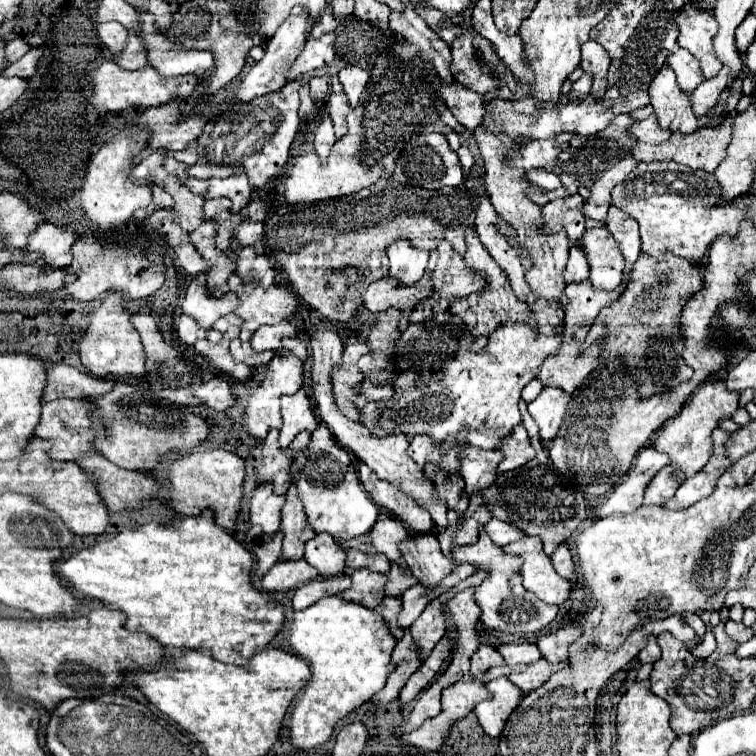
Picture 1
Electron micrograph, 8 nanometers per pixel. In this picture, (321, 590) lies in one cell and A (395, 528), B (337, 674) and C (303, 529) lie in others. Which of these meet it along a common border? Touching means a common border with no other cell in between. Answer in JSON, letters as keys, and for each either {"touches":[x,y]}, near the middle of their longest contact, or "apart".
{"A":"apart","B":{"touches":[315,602]},"C":"apart"}

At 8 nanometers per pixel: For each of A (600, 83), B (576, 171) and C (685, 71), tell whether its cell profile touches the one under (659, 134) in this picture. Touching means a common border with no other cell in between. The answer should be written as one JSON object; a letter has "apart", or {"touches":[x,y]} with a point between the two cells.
{"A":"apart","B":{"touches":[633,131]},"C":"apart"}

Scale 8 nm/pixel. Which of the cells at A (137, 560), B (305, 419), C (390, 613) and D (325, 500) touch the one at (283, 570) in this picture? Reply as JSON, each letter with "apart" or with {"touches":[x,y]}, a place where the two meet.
{"A":{"touches":[264,591]},"B":"apart","C":"apart","D":"apart"}

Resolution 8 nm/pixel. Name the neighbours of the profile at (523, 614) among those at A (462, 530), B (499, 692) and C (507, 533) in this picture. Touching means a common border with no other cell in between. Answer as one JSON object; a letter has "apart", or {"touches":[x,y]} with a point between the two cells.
{"A":{"touches":[468,543]},"B":"apart","C":{"touches":[491,538]}}

